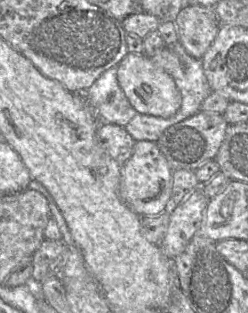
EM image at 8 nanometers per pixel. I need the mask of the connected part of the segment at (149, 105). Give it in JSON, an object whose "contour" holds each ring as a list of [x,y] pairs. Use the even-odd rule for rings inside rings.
{"contour":[[[129,53],[117,65],[117,80],[128,101],[138,114],[161,118],[173,116],[181,106],[181,93],[175,80],[156,66],[144,53]]]}

